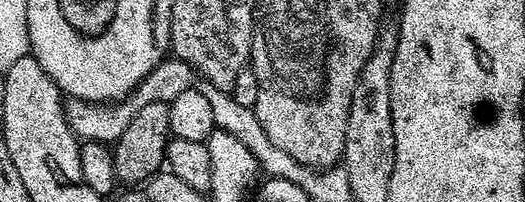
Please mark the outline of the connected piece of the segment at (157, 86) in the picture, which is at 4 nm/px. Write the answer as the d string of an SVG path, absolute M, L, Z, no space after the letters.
M166 59L160 61L129 94L116 103L98 103L96 101L84 101L78 97L66 96L63 101L65 118L71 127L71 131L76 135L78 142L99 141L102 143L116 143L120 136L123 135L123 131L130 126L131 119L144 106L149 106L150 103L174 101L183 91L191 88L194 81L195 73L185 61Z

